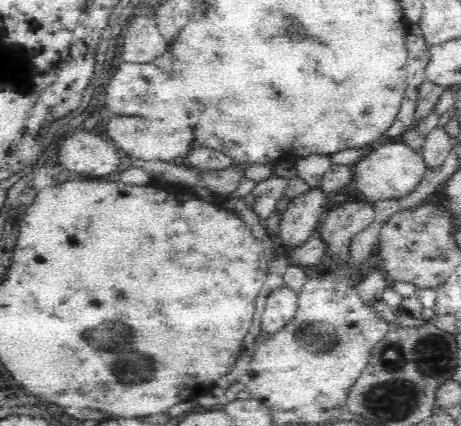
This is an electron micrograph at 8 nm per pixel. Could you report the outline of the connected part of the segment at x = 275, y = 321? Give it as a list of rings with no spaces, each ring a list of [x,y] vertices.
[[[283,286],[272,290],[261,314],[261,330],[270,335],[281,330],[295,316],[296,308],[297,294],[293,289]]]

